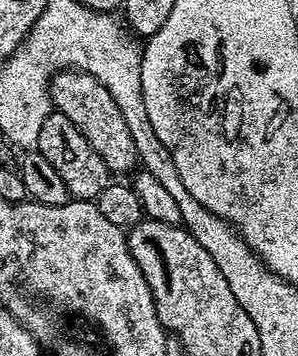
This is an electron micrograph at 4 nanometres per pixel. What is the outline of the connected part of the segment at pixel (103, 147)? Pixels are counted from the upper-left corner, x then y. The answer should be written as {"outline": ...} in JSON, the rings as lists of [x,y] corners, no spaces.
{"outline":[[[66,69],[53,76],[49,86],[49,96],[52,108],[58,113],[67,115],[67,119],[75,123],[79,135],[83,135],[83,139],[87,139],[87,143],[95,147],[95,151],[109,168],[110,174],[129,172],[132,174],[138,168],[139,158],[135,139],[131,135],[131,130],[127,128],[127,119],[123,119],[119,103],[111,99],[111,93],[107,91],[107,87],[103,87],[103,83],[99,83],[99,79],[95,79],[90,73]]]}

